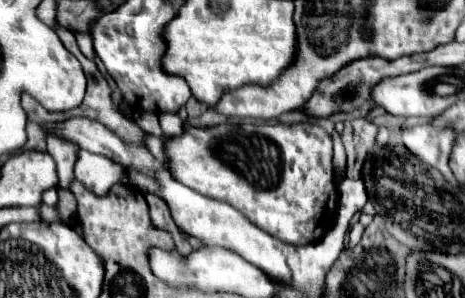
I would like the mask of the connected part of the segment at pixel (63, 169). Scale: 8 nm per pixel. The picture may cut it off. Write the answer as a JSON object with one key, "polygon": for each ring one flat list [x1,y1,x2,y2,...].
{"polygon":[[48,134,48,154,54,158,56,166,58,166,58,176,60,176,60,184,58,188,70,188,72,180,74,180,74,160,78,158,78,144,70,144,68,140,62,140,60,136]]}

